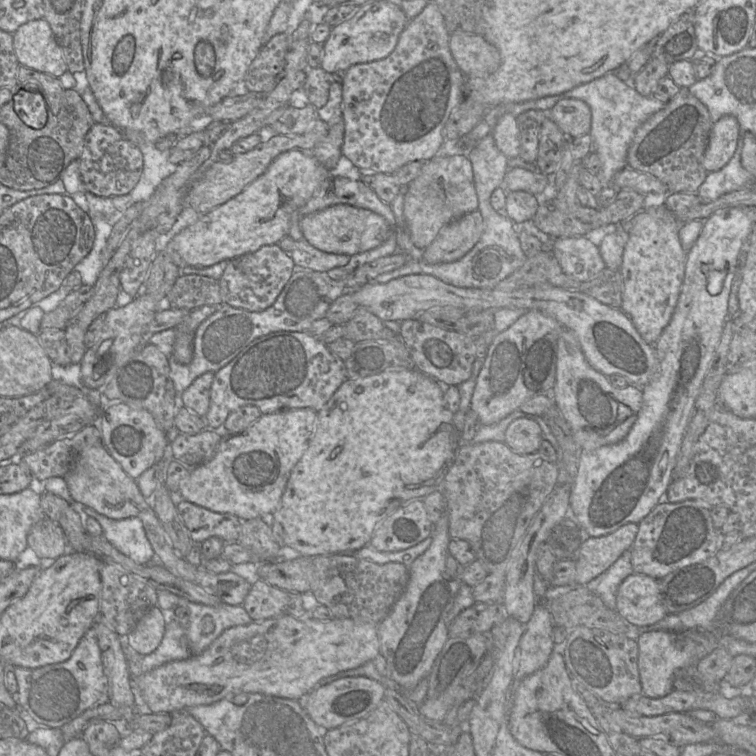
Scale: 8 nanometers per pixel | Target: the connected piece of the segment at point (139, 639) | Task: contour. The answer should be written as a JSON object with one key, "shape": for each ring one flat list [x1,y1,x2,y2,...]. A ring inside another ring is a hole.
{"shape":[[154,606,138,621,127,635,129,645,139,654,148,655,160,645,165,633,163,611]]}

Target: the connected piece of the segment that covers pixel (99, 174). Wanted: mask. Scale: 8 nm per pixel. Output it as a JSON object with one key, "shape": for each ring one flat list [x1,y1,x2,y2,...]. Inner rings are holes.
{"shape":[[93,124,85,137,83,152,78,161,85,188,100,197,128,195,143,171,141,151,113,125]]}

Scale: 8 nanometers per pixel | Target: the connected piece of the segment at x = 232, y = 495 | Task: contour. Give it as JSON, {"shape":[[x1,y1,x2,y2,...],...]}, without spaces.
{"shape":[[311,408,262,414,243,432,224,437,210,461,190,468,189,476,181,483,178,497,213,512,235,515,241,520,270,517,281,502,293,467,309,447,317,417,317,412]]}

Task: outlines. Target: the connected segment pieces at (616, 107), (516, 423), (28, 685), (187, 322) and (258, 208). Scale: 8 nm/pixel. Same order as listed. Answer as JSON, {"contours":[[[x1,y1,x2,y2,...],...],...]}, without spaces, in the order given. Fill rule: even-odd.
{"contours":[[[607,73,588,83,576,86,558,95,546,96,534,100,514,103,502,103,496,107,489,108,485,112,482,121,491,128,504,114,512,114,517,117,528,110,551,110,560,100,573,98,583,101,591,111,591,127,589,135,593,141,593,151,601,161,601,168,596,174,604,186,613,186,612,181,617,172,627,166,627,152,634,138,635,132,650,116,661,110,666,102,653,97,645,97,639,94,632,85,628,85,617,76]],[[526,417,512,421,506,429,504,443,518,454,537,452,543,440,539,424]],[[92,628,83,635,68,660,35,669,15,666,12,670,18,684,18,691,13,696,19,708,43,726,60,728,96,706,100,697,108,696,108,679,103,670,97,636]],[[205,305,189,311,183,322,176,328,176,339,173,345,174,359,182,364,188,365,193,359,194,336,198,326,217,312,220,305]],[[290,150,279,154,266,171,248,184,238,195,201,214,199,220,173,236,166,245,166,251,175,263,196,268,210,267,221,261,230,261,244,254,253,253,265,245,277,244,289,234,292,217,311,198,315,190,329,177,331,171,325,168,309,151]]]}

